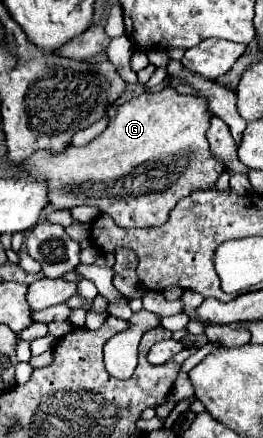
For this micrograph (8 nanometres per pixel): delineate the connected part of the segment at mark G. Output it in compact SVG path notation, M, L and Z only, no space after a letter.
M165 87L163 91L159 93L143 93L127 103L123 103L121 107L117 107L117 115L111 119L109 127L105 129L105 133L101 133L99 137L95 137L91 143L83 145L83 147L67 147L63 153L47 153L47 151L37 151L25 165L29 165L29 175L41 175L47 179L47 185L49 185L49 203L55 207L55 209L71 209L75 205L95 205L101 213L109 215L117 225L121 227L161 227L165 223L165 219L169 219L169 211L177 205L179 199L191 195L193 191L197 189L215 189L215 183L217 179L221 177L221 173L225 171L223 163L219 159L215 159L215 155L211 153L209 149L209 143L207 143L206 131L210 125L210 113L208 111L208 101L203 97L191 97L191 95L179 95L175 89L171 87Z

